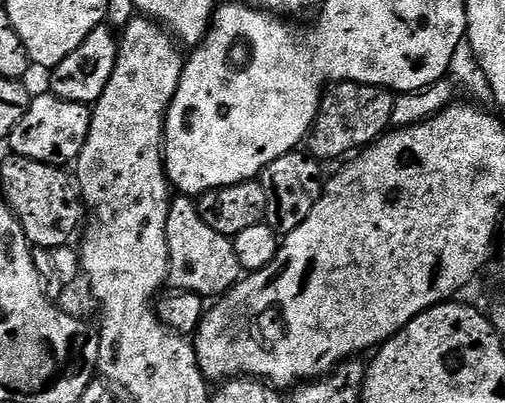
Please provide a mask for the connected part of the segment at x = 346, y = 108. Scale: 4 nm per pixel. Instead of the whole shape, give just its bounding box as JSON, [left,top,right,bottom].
[308,81,394,163]

